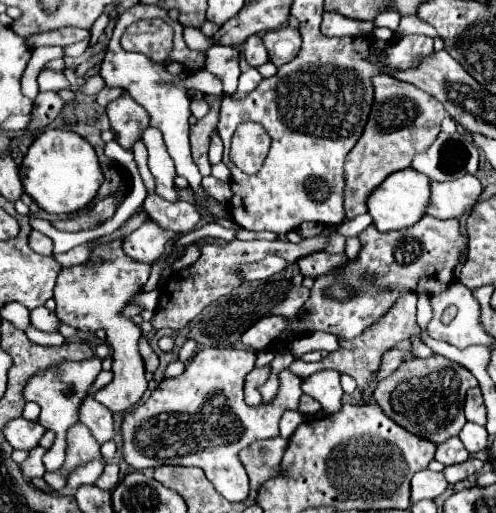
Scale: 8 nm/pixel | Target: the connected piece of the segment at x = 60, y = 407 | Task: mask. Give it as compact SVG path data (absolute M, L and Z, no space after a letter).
M91 357L91 359L85 359L85 361L73 361L73 363L61 363L55 369L33 375L29 379L25 391L23 391L27 401L35 401L41 407L41 415L39 415L37 421L45 429L55 431L55 435L57 435L53 445L47 449L47 453L43 457L43 465L49 473L61 469L61 465L65 461L65 433L73 423L79 421L77 409L79 409L83 397L89 393L89 387L95 381L95 377L99 375L99 371L101 371L101 359L99 357Z

